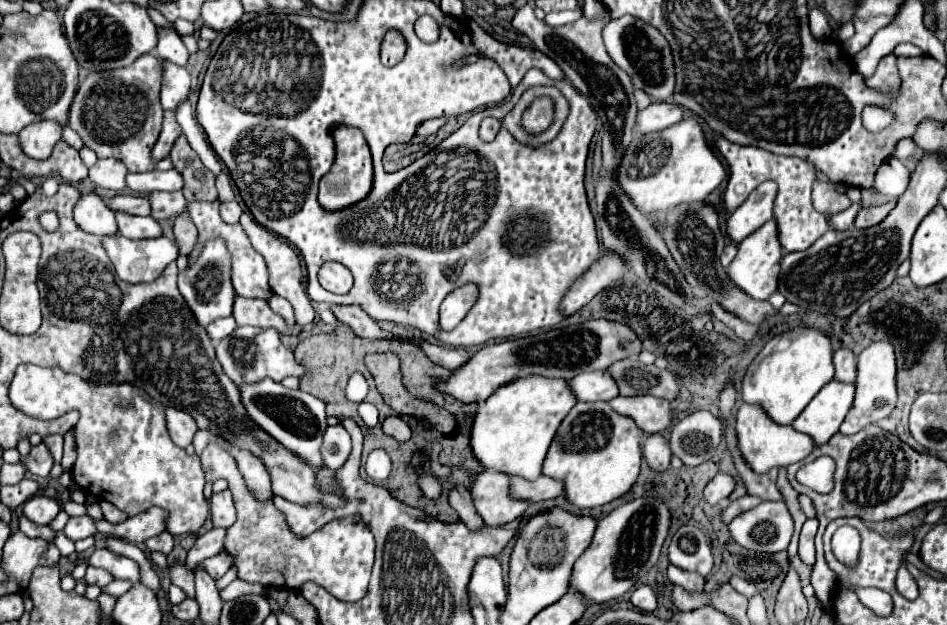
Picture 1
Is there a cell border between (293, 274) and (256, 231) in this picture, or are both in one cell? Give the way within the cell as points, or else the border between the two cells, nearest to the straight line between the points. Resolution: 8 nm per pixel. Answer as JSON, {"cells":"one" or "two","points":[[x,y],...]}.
{"cells":"one","points":[[269,252]]}

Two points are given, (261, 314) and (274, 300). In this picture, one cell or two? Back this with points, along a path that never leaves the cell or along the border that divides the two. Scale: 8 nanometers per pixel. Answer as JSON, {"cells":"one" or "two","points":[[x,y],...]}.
{"cells":"two","points":[[268,302],[269,307],[275,313],[277,313],[277,315],[284,317],[288,324],[292,325],[296,322]]}

